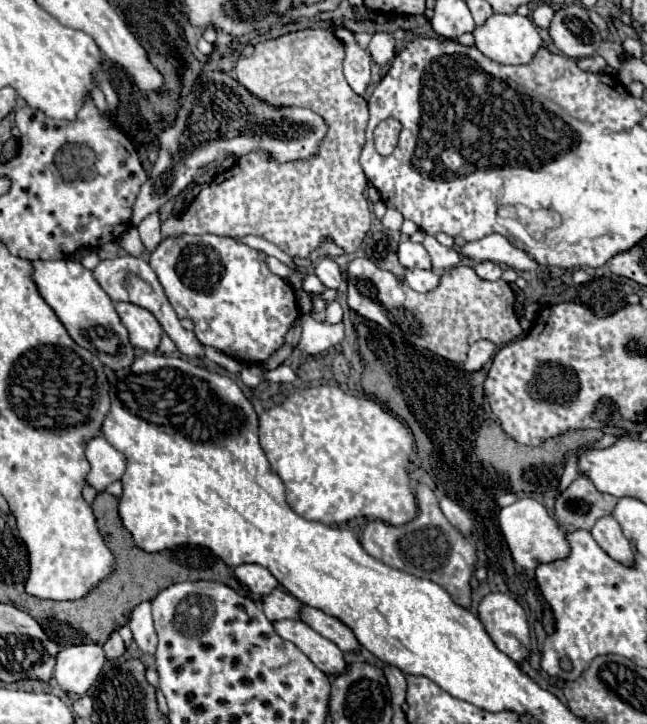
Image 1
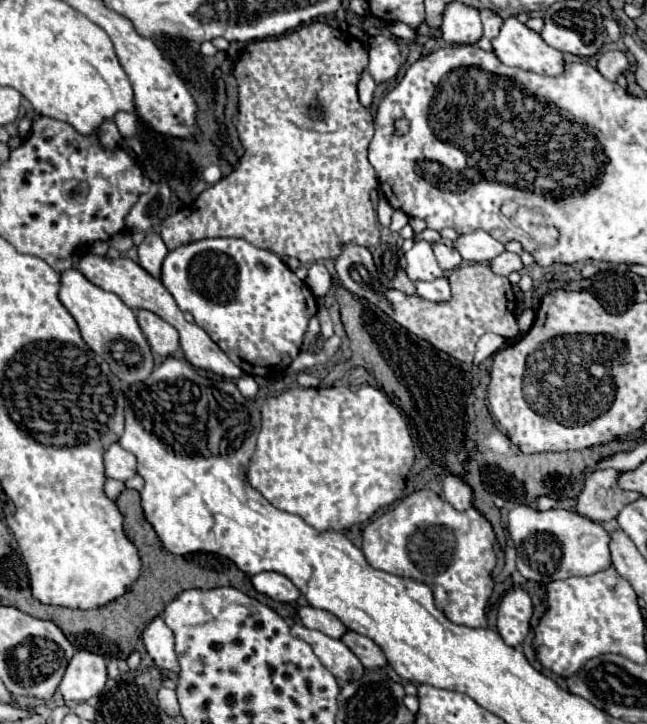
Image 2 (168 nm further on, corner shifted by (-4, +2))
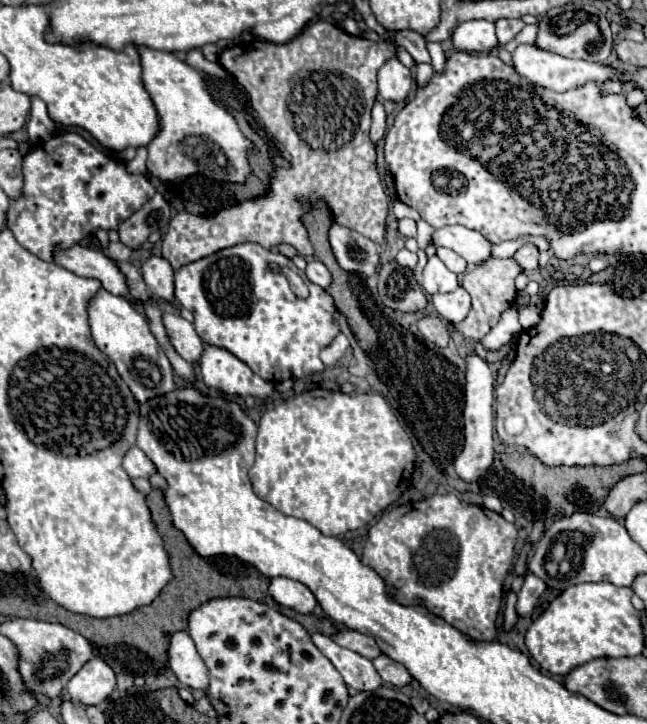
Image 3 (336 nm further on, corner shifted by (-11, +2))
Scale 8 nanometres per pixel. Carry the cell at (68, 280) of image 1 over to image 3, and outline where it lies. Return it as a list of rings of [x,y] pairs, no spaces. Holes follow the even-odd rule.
[[[100,288],[96,292],[96,296],[88,302],[88,320],[90,320],[90,330],[92,330],[92,340],[96,342],[96,346],[114,362],[118,374],[122,376],[122,380],[130,386],[134,398],[138,402],[146,402],[148,398],[154,398],[158,394],[170,392],[176,388],[174,384],[174,374],[172,374],[172,366],[166,358],[166,354],[162,352],[160,344],[156,342],[154,334],[150,332],[148,320],[142,312],[138,312],[134,308],[134,304],[130,304],[128,300],[124,300],[122,296],[114,296],[110,292],[106,292],[104,288]],[[132,358],[146,358],[150,362],[154,362],[160,372],[162,372],[162,382],[156,384],[154,388],[146,388],[140,382],[134,380],[134,376],[130,374],[130,366],[132,366]]]

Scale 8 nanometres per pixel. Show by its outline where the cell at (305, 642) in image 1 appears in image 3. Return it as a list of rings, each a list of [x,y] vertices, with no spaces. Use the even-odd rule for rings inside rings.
[[[320,632],[310,634],[312,642],[316,644],[316,648],[334,664],[334,668],[342,674],[344,682],[358,690],[358,692],[372,692],[382,684],[382,678],[378,676],[374,664],[360,656],[358,652],[352,652],[348,648],[338,646],[330,636],[324,636]]]

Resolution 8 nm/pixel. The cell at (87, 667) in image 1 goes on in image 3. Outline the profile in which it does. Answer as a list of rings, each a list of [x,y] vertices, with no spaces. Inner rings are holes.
[[[100,658],[88,660],[66,686],[72,702],[82,702],[86,706],[102,704],[112,694],[114,688],[116,688],[116,674]]]

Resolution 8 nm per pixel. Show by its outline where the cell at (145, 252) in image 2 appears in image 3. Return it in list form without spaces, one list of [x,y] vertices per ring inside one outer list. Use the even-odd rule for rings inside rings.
[[[150,256],[142,264],[142,278],[156,298],[174,302],[174,270],[164,256]]]

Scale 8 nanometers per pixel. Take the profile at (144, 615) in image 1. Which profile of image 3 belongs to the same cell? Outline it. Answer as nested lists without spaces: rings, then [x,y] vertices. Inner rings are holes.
[[[174,632],[168,642],[168,668],[176,678],[196,690],[206,690],[208,670],[196,652],[192,638],[186,632]]]

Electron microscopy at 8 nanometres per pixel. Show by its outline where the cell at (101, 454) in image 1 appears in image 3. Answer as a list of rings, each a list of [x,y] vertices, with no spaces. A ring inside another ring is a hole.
[[[132,446],[128,452],[126,452],[126,456],[124,456],[124,460],[122,460],[122,468],[126,470],[126,474],[130,476],[130,478],[150,478],[154,472],[156,472],[156,466],[148,460],[148,456],[140,450],[140,448],[136,448],[136,446]]]

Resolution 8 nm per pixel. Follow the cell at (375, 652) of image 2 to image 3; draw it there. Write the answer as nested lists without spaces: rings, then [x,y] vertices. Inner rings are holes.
[[[380,654],[372,660],[372,664],[376,666],[378,674],[382,676],[384,682],[388,684],[394,684],[394,686],[404,686],[412,680],[412,676],[408,674],[408,670],[400,664],[400,662],[394,662],[392,658],[388,658],[386,654]]]

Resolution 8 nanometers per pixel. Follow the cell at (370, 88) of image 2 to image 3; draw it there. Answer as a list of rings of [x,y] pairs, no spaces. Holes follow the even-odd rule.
[[[376,100],[376,104],[372,106],[372,130],[370,130],[372,142],[380,142],[380,138],[384,136],[384,130],[386,130],[386,112],[384,112],[384,106]]]

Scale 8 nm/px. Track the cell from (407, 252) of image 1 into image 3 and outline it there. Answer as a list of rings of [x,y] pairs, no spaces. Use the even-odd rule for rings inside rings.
[[[434,254],[428,258],[424,270],[422,270],[422,280],[420,280],[422,288],[428,294],[436,294],[436,292],[452,292],[458,288],[458,280],[456,274],[450,272],[446,268],[446,264]]]

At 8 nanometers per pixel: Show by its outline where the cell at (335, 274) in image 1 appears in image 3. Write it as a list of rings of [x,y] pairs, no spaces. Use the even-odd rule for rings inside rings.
[[[320,260],[310,262],[310,264],[306,266],[306,274],[308,274],[308,280],[310,280],[310,282],[314,282],[314,284],[322,286],[324,290],[332,284],[332,276],[330,276],[328,268],[326,268]]]

